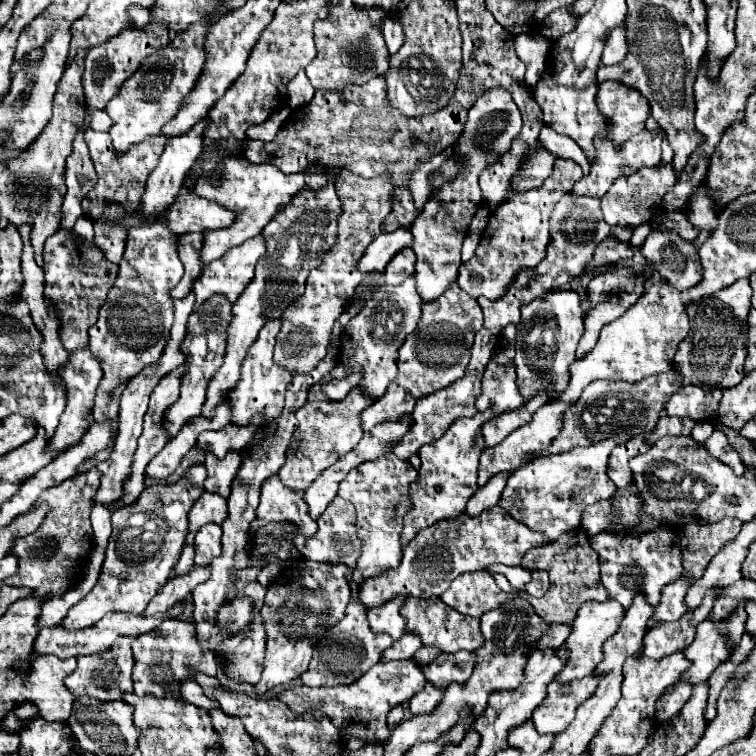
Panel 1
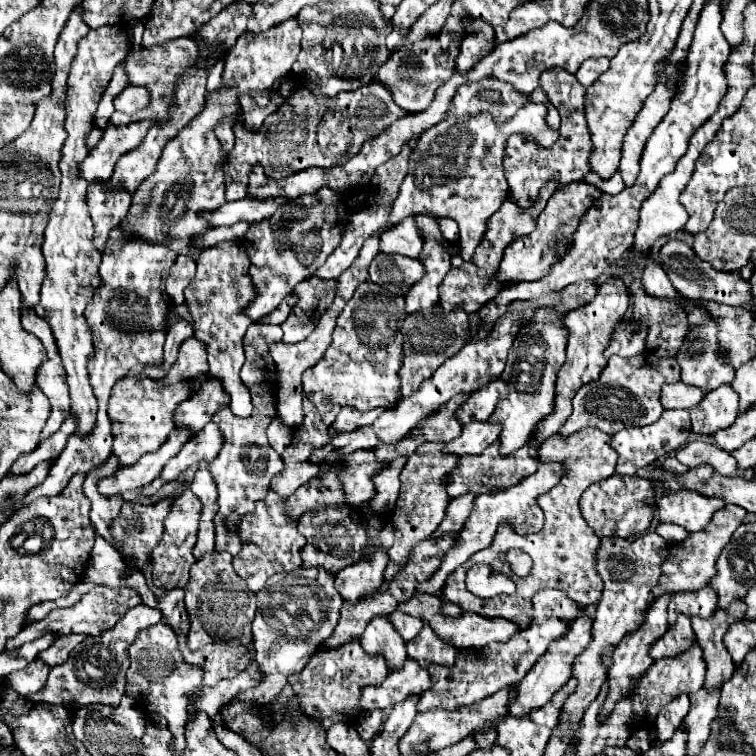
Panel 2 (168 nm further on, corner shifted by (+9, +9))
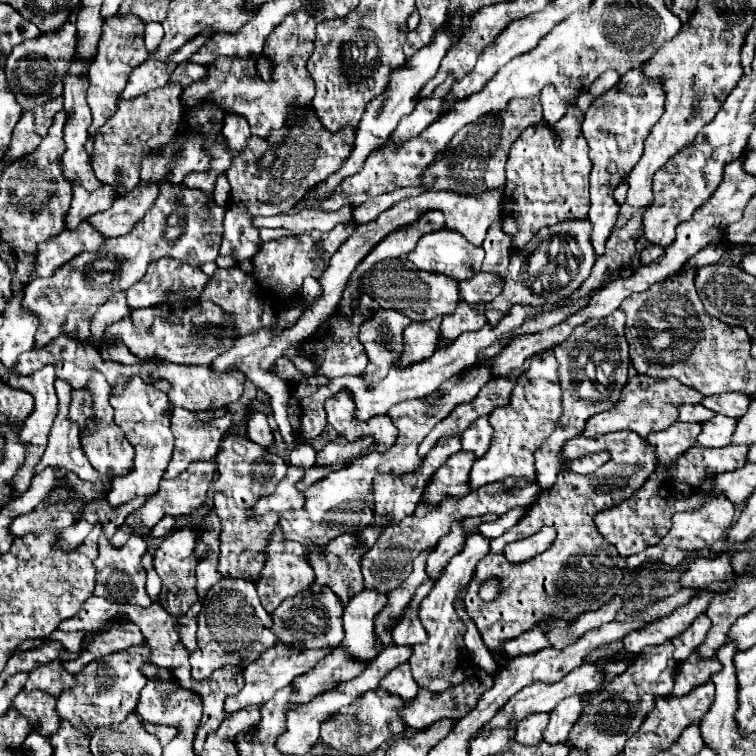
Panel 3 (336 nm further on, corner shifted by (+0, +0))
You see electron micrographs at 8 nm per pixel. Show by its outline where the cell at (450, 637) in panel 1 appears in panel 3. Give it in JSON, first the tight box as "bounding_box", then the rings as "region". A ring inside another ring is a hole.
{"bounding_box":[500,627,548,659],"region":[[[534,627],[526,633],[522,633],[516,639],[508,639],[504,641],[504,645],[500,645],[500,655],[504,659],[512,659],[518,655],[526,655],[526,653],[536,653],[544,647],[548,647],[548,639],[544,637],[544,631],[540,627]]]}

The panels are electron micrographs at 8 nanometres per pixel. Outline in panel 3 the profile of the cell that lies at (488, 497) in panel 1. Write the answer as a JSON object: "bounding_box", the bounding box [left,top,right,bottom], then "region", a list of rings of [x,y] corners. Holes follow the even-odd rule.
{"bounding_box":[426,521,466,579],"region":[[[456,521],[456,525],[452,525],[450,533],[444,535],[436,549],[432,551],[432,555],[428,557],[428,563],[426,563],[426,573],[428,577],[432,579],[438,579],[442,569],[446,567],[446,563],[464,549],[464,541],[466,541],[466,531],[464,531],[464,521]]]}

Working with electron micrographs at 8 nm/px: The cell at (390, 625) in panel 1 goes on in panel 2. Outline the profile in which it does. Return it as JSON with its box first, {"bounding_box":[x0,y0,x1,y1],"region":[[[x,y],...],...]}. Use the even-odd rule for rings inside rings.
{"bounding_box":[361,616,407,670],"region":[[[377,616],[375,620],[371,620],[371,624],[367,626],[367,632],[363,634],[361,644],[369,656],[381,654],[389,670],[403,668],[407,660],[405,642],[397,632],[393,632],[387,616]]]}

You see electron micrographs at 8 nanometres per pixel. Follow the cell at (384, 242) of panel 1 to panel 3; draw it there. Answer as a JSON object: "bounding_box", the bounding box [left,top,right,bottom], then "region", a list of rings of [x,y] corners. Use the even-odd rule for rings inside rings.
{"bounding_box":[408,229,484,281],"region":[[[440,229],[420,237],[408,259],[422,271],[444,273],[464,281],[480,271],[484,249],[468,243],[456,231]]]}

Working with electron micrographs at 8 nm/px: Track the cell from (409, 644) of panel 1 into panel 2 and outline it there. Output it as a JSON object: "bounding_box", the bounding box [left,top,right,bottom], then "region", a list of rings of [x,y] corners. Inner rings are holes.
{"bounding_box":[389,610,423,642],"region":[[[395,610],[395,616],[389,616],[389,622],[393,624],[393,628],[401,634],[401,638],[405,642],[409,642],[411,638],[415,638],[419,634],[419,630],[423,628],[423,624],[421,624],[419,618],[409,616],[409,614],[401,612],[401,610]]]}

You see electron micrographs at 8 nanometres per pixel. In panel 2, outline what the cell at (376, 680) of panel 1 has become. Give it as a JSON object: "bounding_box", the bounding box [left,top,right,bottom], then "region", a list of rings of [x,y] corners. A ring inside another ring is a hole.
{"bounding_box":[361,658,431,710],"region":[[[411,658],[403,666],[403,672],[389,672],[387,680],[379,686],[367,686],[361,698],[365,710],[385,710],[409,696],[421,696],[431,688],[431,676],[425,668],[419,668]]]}

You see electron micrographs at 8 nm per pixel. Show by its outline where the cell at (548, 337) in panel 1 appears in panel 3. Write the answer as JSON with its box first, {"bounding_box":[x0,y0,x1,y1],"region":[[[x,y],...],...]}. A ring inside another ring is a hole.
{"bounding_box":[472,349,562,489],"region":[[[552,349],[532,355],[528,371],[524,371],[514,385],[510,403],[504,407],[496,407],[490,415],[490,425],[494,427],[492,445],[486,455],[472,465],[472,489],[494,481],[504,481],[506,477],[524,477],[526,481],[536,481],[534,451],[550,437],[556,421],[560,419],[560,397],[562,391],[556,377],[556,357],[552,357]]]}

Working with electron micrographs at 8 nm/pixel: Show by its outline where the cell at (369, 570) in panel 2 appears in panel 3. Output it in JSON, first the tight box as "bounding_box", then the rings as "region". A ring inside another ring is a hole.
{"bounding_box":[342,589,388,661],"region":[[[364,589],[348,601],[344,607],[344,629],[346,637],[342,641],[344,649],[362,661],[370,661],[376,657],[374,651],[374,619],[388,603],[386,593],[376,593],[376,589]]]}

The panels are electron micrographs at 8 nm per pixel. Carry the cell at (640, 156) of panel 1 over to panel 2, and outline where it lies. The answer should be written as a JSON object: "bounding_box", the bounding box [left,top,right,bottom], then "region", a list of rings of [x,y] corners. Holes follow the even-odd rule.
{"bounding_box":[495,184,601,286],"region":[[[571,184],[571,188],[567,188],[567,192],[557,192],[555,196],[551,196],[545,210],[537,218],[535,230],[527,236],[513,240],[507,246],[495,280],[501,286],[515,286],[521,282],[535,282],[535,280],[549,276],[551,266],[561,262],[563,256],[567,254],[569,246],[573,244],[573,234],[575,234],[583,214],[593,206],[597,196],[601,196],[601,190],[595,192],[595,188],[591,188],[591,184]]]}

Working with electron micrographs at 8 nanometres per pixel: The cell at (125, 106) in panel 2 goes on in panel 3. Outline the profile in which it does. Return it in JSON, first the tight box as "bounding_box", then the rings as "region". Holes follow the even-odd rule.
{"bounding_box":[92,83,184,193],"region":[[[168,83],[144,97],[136,97],[136,101],[120,101],[116,113],[98,129],[94,141],[94,155],[92,155],[92,169],[102,183],[114,183],[114,171],[122,169],[122,185],[118,185],[118,193],[132,189],[140,181],[140,159],[148,151],[166,145],[174,139],[180,115],[184,111],[180,103],[180,85]]]}

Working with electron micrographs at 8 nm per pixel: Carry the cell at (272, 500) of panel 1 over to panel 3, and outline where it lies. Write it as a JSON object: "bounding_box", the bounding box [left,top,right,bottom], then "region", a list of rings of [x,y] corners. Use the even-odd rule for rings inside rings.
{"bounding_box":[254,525,314,613],"region":[[[276,525],[276,529],[272,531],[272,537],[268,539],[268,545],[266,545],[264,567],[260,571],[260,577],[254,581],[264,609],[268,613],[272,613],[280,605],[280,601],[284,601],[286,597],[296,595],[302,589],[308,589],[312,581],[314,581],[314,573],[312,573],[312,567],[306,559],[306,547],[302,547],[296,541],[284,539],[284,535],[280,533],[280,527]]]}

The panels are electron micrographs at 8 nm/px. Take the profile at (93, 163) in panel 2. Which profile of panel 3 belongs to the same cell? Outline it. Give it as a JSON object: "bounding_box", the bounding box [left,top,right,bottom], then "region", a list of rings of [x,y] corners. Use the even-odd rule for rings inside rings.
{"bounding_box":[66,183,118,229],"region":[[[100,183],[96,193],[88,193],[82,187],[74,187],[74,197],[70,203],[70,211],[66,215],[66,229],[76,229],[80,221],[88,219],[94,213],[112,207],[112,201],[118,195],[118,185]]]}

